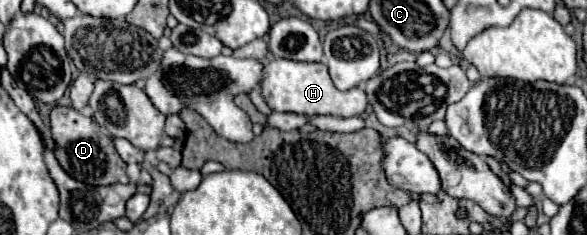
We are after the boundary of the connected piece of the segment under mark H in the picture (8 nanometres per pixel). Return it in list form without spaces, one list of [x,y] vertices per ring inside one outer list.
[[[270,59],[264,67],[262,95],[272,111],[302,113],[302,115],[332,115],[332,117],[360,117],[368,107],[368,97],[360,87],[350,91],[336,89],[328,67],[324,63],[300,63],[290,59]]]

